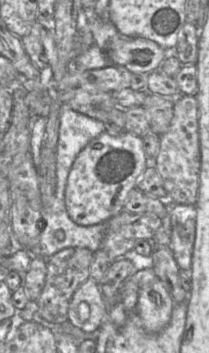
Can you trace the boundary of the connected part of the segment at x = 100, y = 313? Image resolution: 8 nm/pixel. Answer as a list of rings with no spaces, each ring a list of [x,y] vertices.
[[[88,278],[70,300],[67,322],[85,333],[96,333],[108,318],[108,311],[99,285]]]

